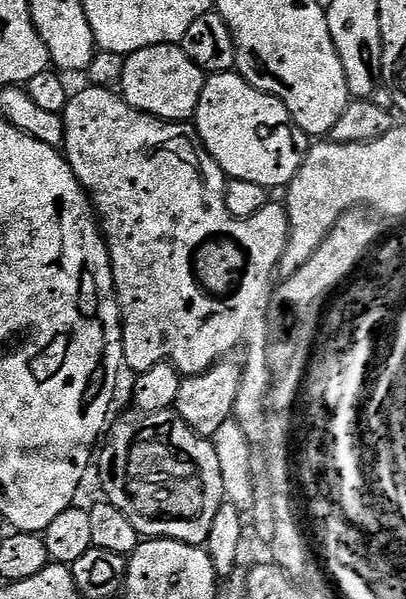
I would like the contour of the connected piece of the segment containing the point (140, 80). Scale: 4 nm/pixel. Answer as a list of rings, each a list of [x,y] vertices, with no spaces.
[[[174,44],[155,45],[127,56],[121,95],[129,106],[159,120],[187,122],[195,115],[206,81],[203,69],[183,53],[182,47]]]

